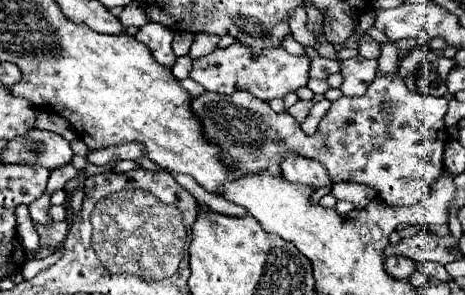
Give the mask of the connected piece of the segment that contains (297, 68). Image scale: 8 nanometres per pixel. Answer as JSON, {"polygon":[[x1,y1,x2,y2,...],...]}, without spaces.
{"polygon":[[234,42,228,48,216,48,212,54,202,56,194,60,190,78,198,84,202,84,208,92,216,94,232,94,238,90,250,92,252,96,270,102,274,98,284,98,290,92,296,92,298,88,308,84,308,70,310,70,310,58,304,56,292,56,284,48,264,50,262,56,252,56,252,50,246,48,240,42]]}

